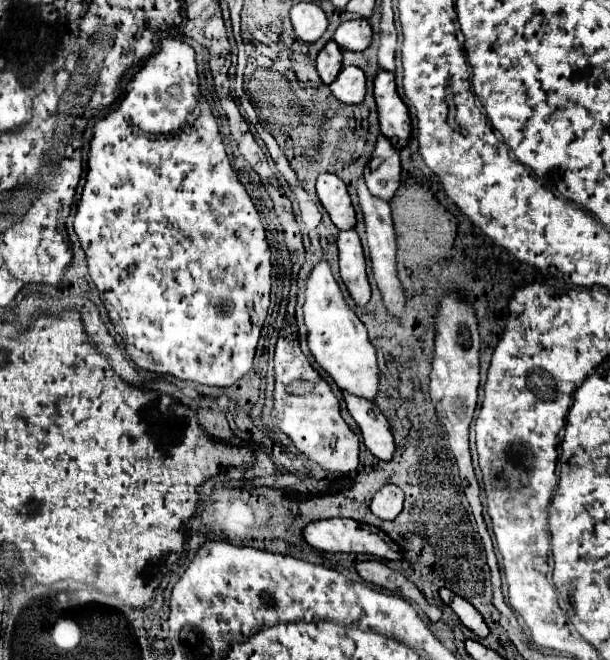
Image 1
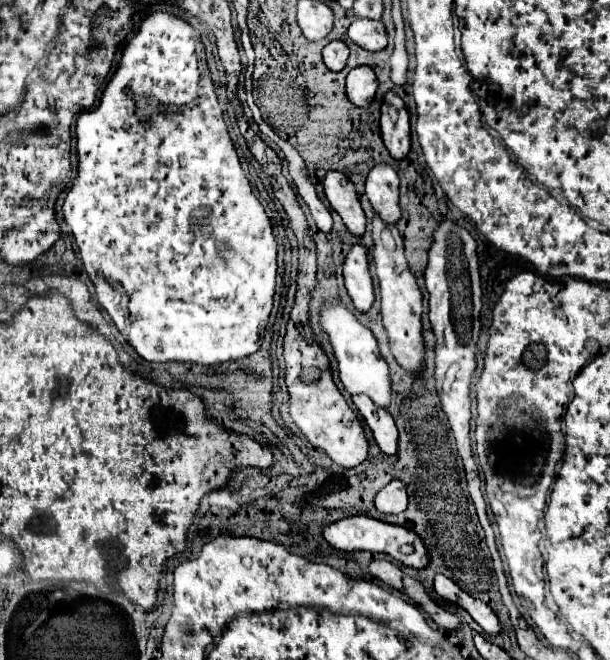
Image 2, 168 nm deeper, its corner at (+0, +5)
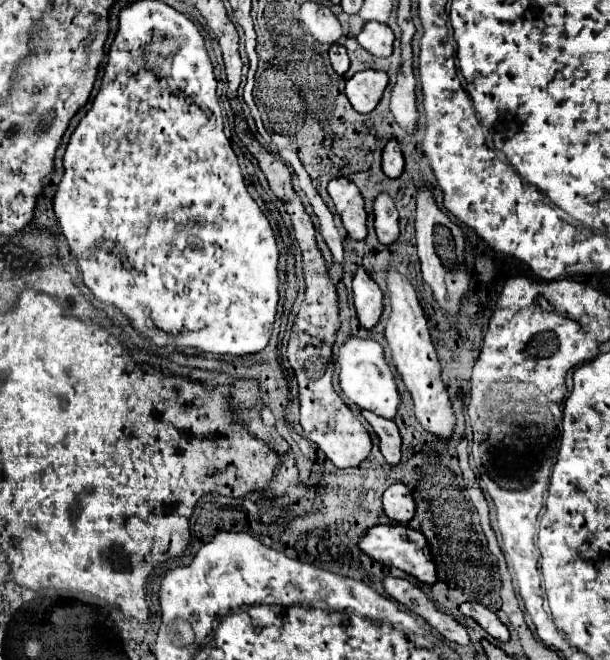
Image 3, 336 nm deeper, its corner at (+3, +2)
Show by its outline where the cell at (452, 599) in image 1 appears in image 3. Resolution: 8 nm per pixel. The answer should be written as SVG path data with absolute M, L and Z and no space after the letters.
M462 603L460 605L460 611L468 617L472 617L484 631L488 631L494 639L498 641L508 641L510 639L510 633L508 633L508 627L496 617L496 613L492 613L490 609L486 609L484 605L480 603Z

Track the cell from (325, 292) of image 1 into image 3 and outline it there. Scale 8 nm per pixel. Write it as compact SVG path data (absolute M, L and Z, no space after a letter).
M350 335L348 341L340 347L338 359L340 359L340 369L342 369L340 387L344 395L360 409L368 409L384 419L394 419L398 405L400 405L400 395L398 395L392 369L384 359L382 345L376 343L374 339L360 339L360 337Z

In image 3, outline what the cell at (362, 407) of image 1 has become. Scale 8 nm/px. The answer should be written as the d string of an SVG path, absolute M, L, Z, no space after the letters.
M362 411L362 415L374 427L376 435L380 437L380 451L382 451L384 459L390 465L398 465L400 457L402 457L402 437L400 437L396 423L382 419L382 417L374 415L372 411Z

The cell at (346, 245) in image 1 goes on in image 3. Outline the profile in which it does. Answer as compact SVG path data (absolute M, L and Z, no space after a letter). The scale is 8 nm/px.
M358 267L352 281L352 289L354 289L354 305L358 319L366 329L372 329L384 311L384 301L382 301L384 295L380 287L372 281L372 277L364 271L364 267Z

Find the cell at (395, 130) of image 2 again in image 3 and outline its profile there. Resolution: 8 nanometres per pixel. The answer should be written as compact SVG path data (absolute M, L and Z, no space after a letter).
M392 139L384 147L384 153L382 153L382 171L390 179L396 179L402 175L402 169L404 169L404 157L400 151L400 143L396 143L396 139Z

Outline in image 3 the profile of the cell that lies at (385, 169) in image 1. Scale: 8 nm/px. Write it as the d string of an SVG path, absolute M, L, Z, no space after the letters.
M378 195L374 203L374 227L382 245L392 245L398 239L398 211L390 195Z

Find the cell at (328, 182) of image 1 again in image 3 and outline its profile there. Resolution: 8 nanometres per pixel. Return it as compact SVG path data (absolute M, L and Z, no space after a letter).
M336 177L328 183L328 193L336 205L338 215L342 217L342 223L348 231L348 235L356 241L364 241L368 235L366 229L366 209L364 209L364 197L360 189L346 177Z

